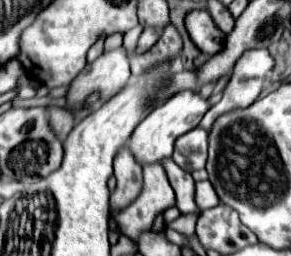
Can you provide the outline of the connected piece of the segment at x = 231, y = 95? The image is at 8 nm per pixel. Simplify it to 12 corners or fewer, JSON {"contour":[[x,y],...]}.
{"contour":[[268,49],[246,51],[200,127],[258,99],[274,69]]}

